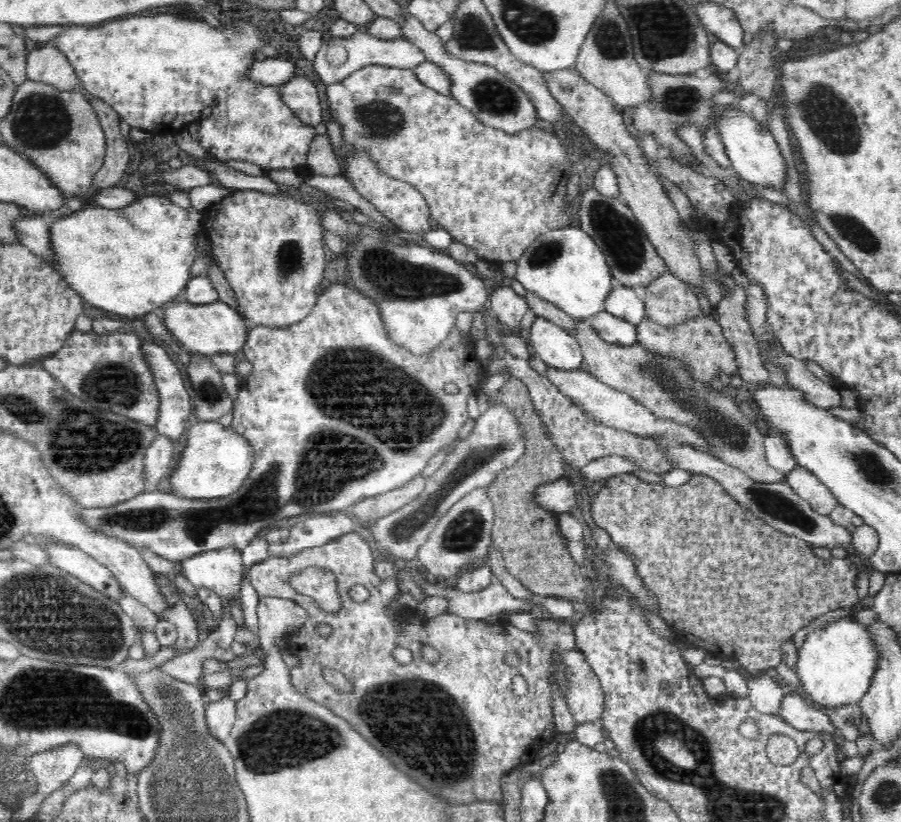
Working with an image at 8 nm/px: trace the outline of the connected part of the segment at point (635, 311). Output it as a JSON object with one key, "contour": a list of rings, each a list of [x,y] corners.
{"contour":[[[614,285],[604,306],[609,314],[636,326],[646,317],[640,290],[636,288]]]}

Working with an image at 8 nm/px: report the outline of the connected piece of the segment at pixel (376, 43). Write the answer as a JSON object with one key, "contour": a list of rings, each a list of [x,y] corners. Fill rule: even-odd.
{"contour":[[[358,31],[357,34],[348,39],[326,38],[312,61],[314,70],[320,76],[321,82],[329,85],[344,80],[362,65],[382,64],[392,68],[413,69],[428,62],[428,57],[425,56],[425,52],[422,52],[421,48],[412,46],[411,42],[404,36],[392,40],[382,40]]]}

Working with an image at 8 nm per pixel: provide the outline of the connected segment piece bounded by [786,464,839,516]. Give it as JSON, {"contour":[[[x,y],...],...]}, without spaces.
{"contour":[[[798,464],[790,470],[786,478],[794,492],[810,504],[818,514],[829,515],[830,511],[837,507],[839,500],[832,491],[810,471],[803,470]]]}

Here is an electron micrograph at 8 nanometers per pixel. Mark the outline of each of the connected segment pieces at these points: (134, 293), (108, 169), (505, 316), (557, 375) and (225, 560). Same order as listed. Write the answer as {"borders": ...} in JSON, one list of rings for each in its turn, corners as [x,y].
{"borders":[[[[145,196],[118,209],[89,207],[80,209],[52,226],[54,264],[47,264],[74,295],[97,309],[122,316],[142,316],[170,304],[190,280],[191,266],[197,255],[197,233],[201,211],[184,209],[166,197]]],[[[93,97],[90,104],[100,118],[106,139],[105,159],[91,184],[91,187],[98,191],[118,184],[130,162],[130,154],[124,137],[120,133],[119,124],[122,121],[120,115],[112,110],[110,104],[100,102],[96,97]]],[[[509,286],[498,287],[491,295],[491,302],[491,315],[498,318],[501,327],[516,333],[524,314],[529,309],[529,302],[518,296]]],[[[546,366],[541,370],[556,388],[559,388],[566,396],[572,397],[574,403],[584,405],[586,411],[592,413],[594,417],[597,417],[597,420],[602,421],[602,423],[608,426],[614,426],[616,429],[621,429],[625,432],[633,433],[636,436],[642,436],[643,438],[658,436],[669,442],[686,444],[687,446],[690,445],[690,447],[694,447],[694,449],[698,449],[698,451],[709,453],[710,445],[706,443],[704,435],[698,434],[698,431],[686,425],[676,424],[671,420],[654,416],[644,405],[636,402],[631,396],[604,384],[592,374],[586,373],[580,369],[563,370]]],[[[237,547],[218,548],[179,561],[182,575],[197,589],[208,588],[229,604],[242,608],[242,557]]]]}

